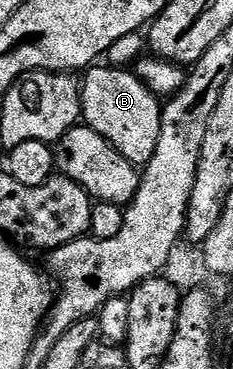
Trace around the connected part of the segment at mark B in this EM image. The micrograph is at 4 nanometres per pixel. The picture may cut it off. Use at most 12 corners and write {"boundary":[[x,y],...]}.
{"boundary":[[131,70],[82,75],[83,122],[137,165],[158,149],[161,100]]}

